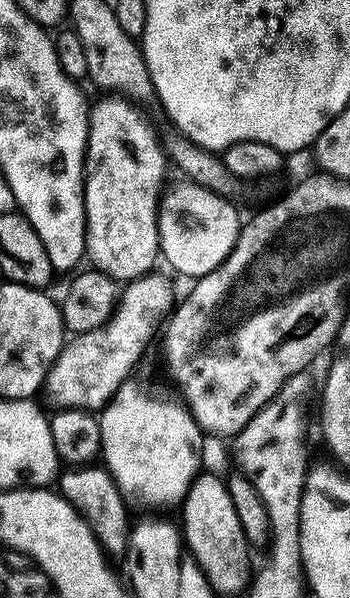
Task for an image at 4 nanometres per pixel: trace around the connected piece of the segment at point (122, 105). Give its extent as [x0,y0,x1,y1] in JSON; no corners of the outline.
[84,97,166,281]

